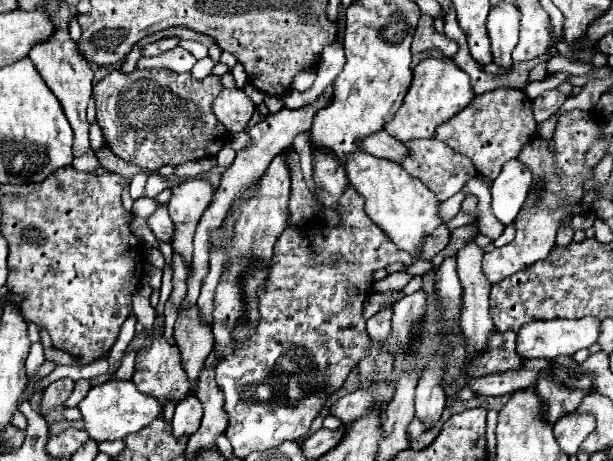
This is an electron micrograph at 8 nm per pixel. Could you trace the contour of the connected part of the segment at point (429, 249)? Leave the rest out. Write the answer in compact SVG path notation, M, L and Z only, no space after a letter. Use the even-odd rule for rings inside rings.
M438 225L436 231L424 241L424 249L422 249L422 259L430 261L436 253L440 253L444 249L444 245L450 239L450 231L446 229L446 225Z

